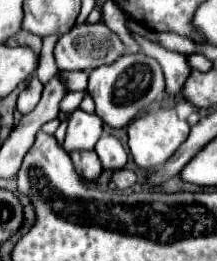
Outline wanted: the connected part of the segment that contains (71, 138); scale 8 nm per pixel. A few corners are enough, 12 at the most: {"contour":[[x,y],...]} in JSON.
{"contour":[[77,109],[71,113],[63,149],[93,151],[103,121]]}

